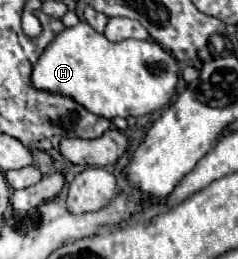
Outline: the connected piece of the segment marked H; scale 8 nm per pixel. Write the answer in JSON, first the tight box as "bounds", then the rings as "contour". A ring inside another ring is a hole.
{"bounds":[31,22,177,120],"contour":[[[79,22],[73,28],[65,28],[55,36],[51,44],[43,50],[37,64],[31,72],[31,84],[35,90],[45,90],[51,94],[61,94],[73,98],[77,104],[87,108],[89,112],[103,116],[107,120],[115,116],[143,116],[163,108],[177,86],[177,62],[175,58],[165,52],[153,40],[123,40],[123,42],[109,42],[103,34],[95,32],[87,22]]]}

